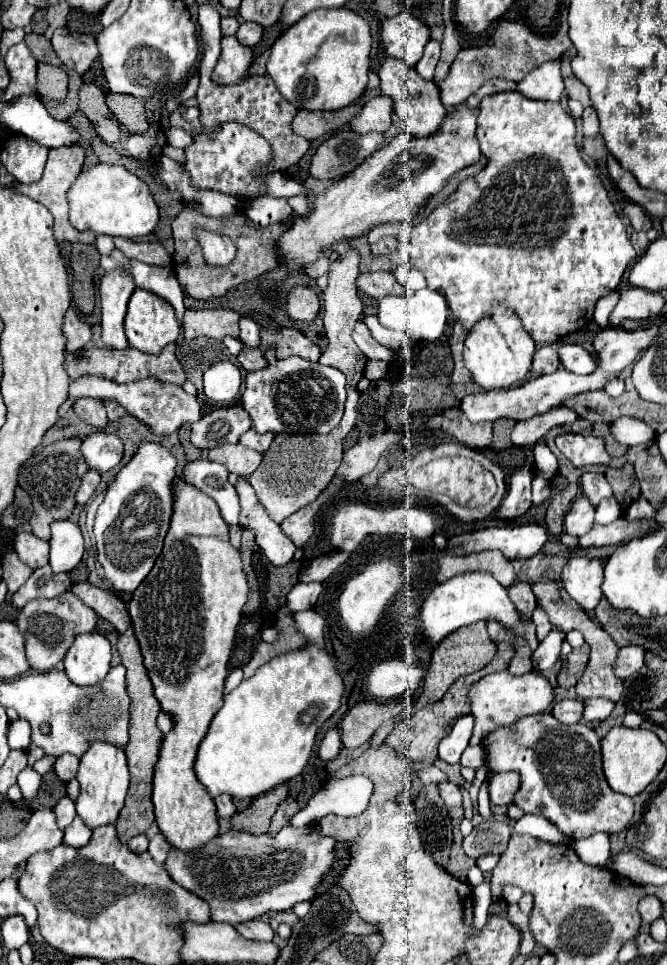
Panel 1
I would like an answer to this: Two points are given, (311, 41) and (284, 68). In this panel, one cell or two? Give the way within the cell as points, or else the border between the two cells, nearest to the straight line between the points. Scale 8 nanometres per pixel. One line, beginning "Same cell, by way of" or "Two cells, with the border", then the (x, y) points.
Same cell, by way of (300, 53)

